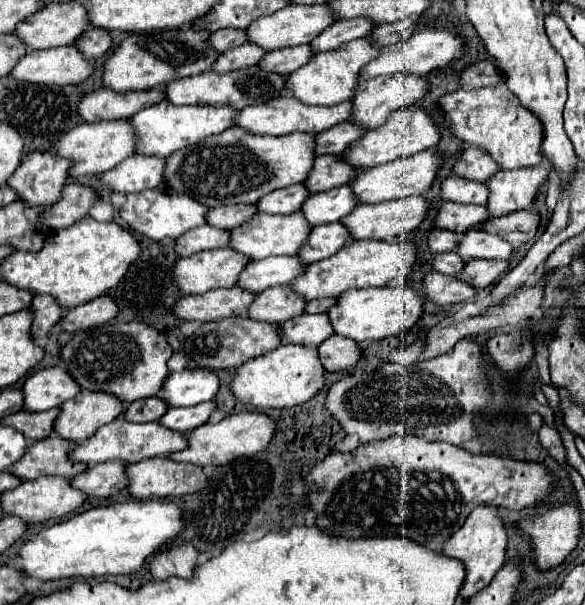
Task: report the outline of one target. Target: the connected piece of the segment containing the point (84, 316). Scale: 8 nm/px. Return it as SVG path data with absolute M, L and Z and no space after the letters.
M99 296L89 304L81 304L67 312L61 320L61 328L67 332L97 328L101 324L111 322L119 314L119 306L113 302L111 296Z

